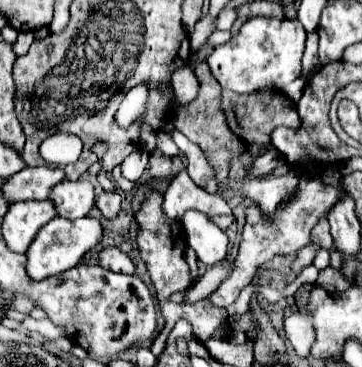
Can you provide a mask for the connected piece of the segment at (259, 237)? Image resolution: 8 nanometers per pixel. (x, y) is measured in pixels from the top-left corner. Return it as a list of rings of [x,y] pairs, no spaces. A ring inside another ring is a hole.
[[[303,175],[299,183],[299,199],[287,207],[287,211],[275,211],[275,219],[271,223],[263,223],[259,213],[251,213],[251,205],[245,207],[245,227],[243,237],[239,245],[239,255],[235,259],[235,271],[231,277],[227,277],[211,295],[211,303],[217,307],[229,307],[241,293],[243,287],[251,283],[255,277],[259,265],[273,259],[275,255],[295,255],[301,247],[305,247],[311,241],[311,229],[317,225],[321,217],[327,217],[327,213],[333,209],[333,205],[339,201],[341,189],[333,185],[323,185],[317,177]]]

